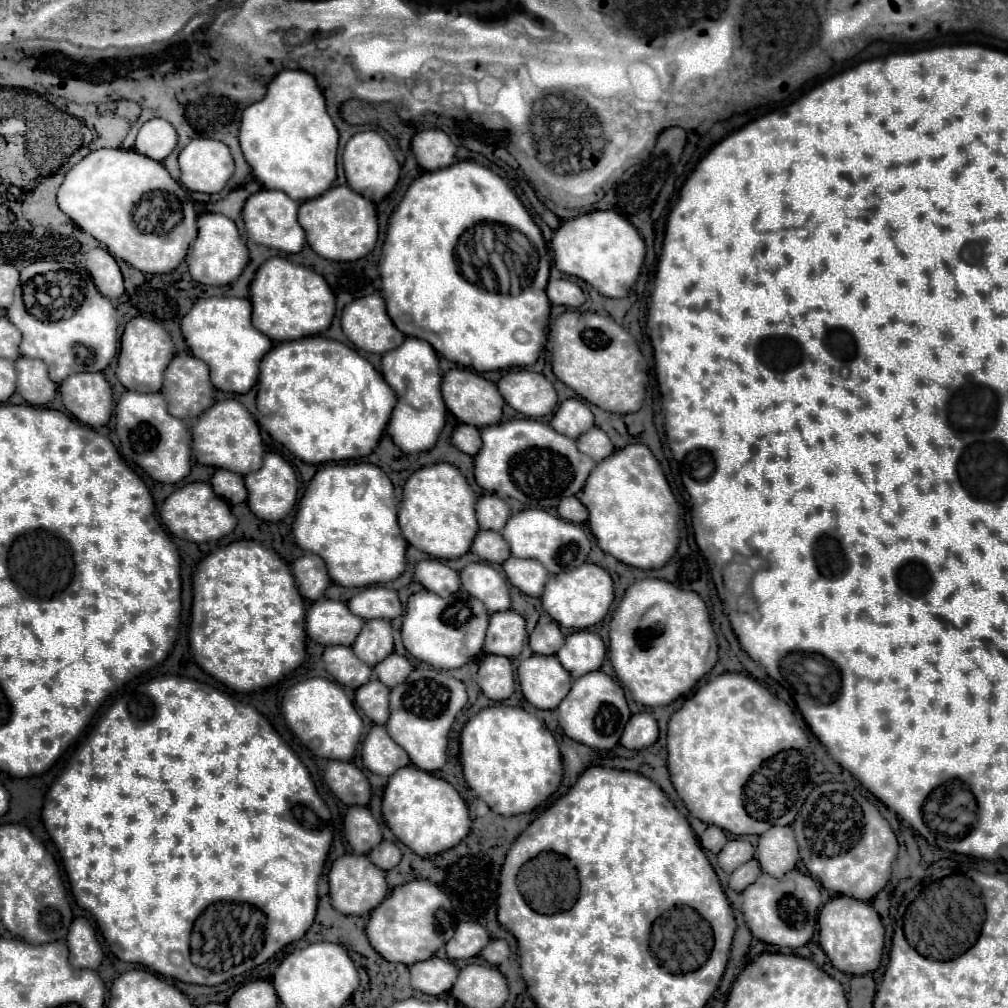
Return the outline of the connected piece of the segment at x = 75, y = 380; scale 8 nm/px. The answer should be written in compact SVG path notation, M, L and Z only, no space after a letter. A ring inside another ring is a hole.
M74 373L60 383L64 407L82 423L102 427L112 417L112 391L102 373Z

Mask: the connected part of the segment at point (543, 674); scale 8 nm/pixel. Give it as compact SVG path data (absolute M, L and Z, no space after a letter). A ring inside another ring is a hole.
M554 655L528 657L518 665L518 679L526 701L538 709L556 709L572 685L570 673Z

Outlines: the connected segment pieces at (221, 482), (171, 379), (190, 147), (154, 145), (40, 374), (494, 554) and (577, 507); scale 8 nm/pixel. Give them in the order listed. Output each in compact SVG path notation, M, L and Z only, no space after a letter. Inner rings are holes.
M218 469L212 477L212 489L218 497L226 499L230 505L238 505L246 501L246 487L242 475L230 473L226 469Z
M176 355L170 361L168 369L166 369L162 395L168 401L170 415L174 415L178 419L198 417L200 413L204 413L214 403L214 397L212 397L214 395L214 385L210 383L210 375L208 375L206 363L198 361L194 355Z
M197 137L192 139L182 151L180 151L178 157L178 163L180 163L180 175L179 181L188 189L188 191L200 191L200 193L215 194L220 193L226 185L226 181L230 179L230 175L234 173L234 161L232 161L232 155L230 155L230 149L215 139L208 139L208 137Z
M150 119L140 127L134 149L146 157L164 161L176 147L176 141L176 129L166 119Z
M18 357L16 361L18 371L18 393L30 405L46 405L54 399L58 385L48 377L48 369L44 361Z
M478 531L470 551L490 563L504 563L510 557L510 547L496 531Z
M566 497L566 499L562 499L560 505L558 505L558 515L562 519L574 521L574 523L584 523L588 519L588 511L578 501L578 497Z

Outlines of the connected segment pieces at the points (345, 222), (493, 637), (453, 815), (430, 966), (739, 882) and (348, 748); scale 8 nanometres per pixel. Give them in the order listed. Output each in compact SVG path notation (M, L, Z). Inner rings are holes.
M338 185L314 201L300 203L298 221L306 231L308 245L330 261L356 261L366 257L378 241L378 223L374 203L354 193L348 185Z
M508 609L490 615L484 651L504 657L518 657L526 643L526 621L520 613Z
M414 765L398 769L398 773L390 777L382 797L382 815L398 841L422 857L430 857L458 845L458 841L462 841L470 831L468 807L458 791L448 781L416 769Z
M430 957L426 961L410 965L410 977L414 989L426 995L440 995L452 989L458 977L458 969L450 961Z
M748 861L744 865L740 865L732 875L730 875L730 889L734 891L744 891L750 883L756 881L756 877L760 875L760 865L758 861Z
M312 677L290 687L282 699L282 715L294 735L316 755L324 759L350 761L362 735L362 717L344 693L342 685L326 677Z

